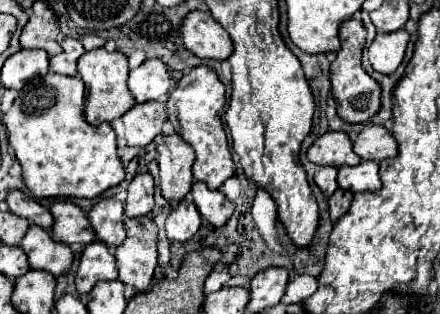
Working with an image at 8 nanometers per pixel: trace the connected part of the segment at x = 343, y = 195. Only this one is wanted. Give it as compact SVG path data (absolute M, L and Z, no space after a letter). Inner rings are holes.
M337 189L331 197L329 197L329 217L331 221L335 223L341 215L347 213L349 205L351 205L351 199L353 199L353 193L351 191L345 191L345 189Z

